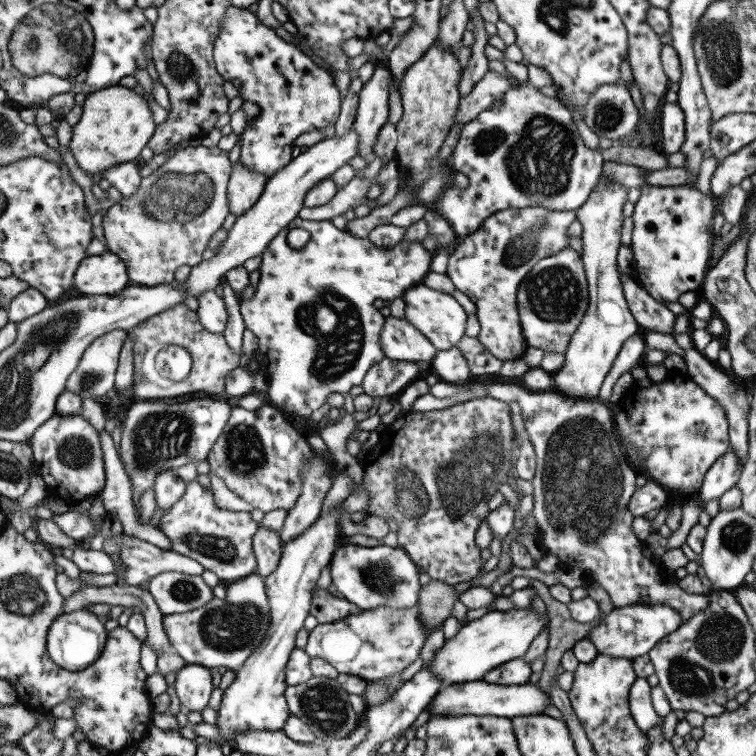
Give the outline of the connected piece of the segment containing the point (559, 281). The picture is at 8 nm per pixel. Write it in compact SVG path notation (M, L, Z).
M568 246L537 261L521 279L516 292L521 334L527 347L563 354L589 303L580 253Z

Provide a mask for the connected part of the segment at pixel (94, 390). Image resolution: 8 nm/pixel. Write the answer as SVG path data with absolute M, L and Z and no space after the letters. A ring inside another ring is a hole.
M115 329L94 338L81 354L77 366L67 377L64 389L78 398L104 401L105 393L114 388L117 356L126 331Z

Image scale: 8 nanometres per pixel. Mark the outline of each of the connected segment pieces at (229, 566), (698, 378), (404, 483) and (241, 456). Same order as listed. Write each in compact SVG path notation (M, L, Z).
M196 481L187 483L183 496L164 511L159 525L159 530L171 542L172 552L195 560L205 570L211 570L222 584L256 572L252 538L258 523L251 520L249 512L229 512L217 508L210 487L203 488Z
M682 349L680 352L681 357L686 364L686 373L690 379L700 386L703 392L707 393L707 396L713 398L721 409L724 411L725 419L728 425L728 449L732 450L737 457L740 458L740 464L744 464L747 458L747 432L748 423L747 416L750 407L747 404L746 392L742 388L739 381L735 378L729 378L723 370L718 368L715 364L708 361L697 349Z
M487 396L473 398L445 410L403 412L385 427L374 448L354 463L356 483L352 491L358 487L368 491L367 508L361 512L383 520L393 519L397 524L398 548L431 579L454 585L475 578L482 573L480 549L474 542L475 531L489 512L487 500L497 492L500 483L507 483L511 458L517 452L512 443L509 406Z
M267 403L255 411L233 408L222 434L219 434L206 457L211 475L219 478L230 492L248 502L253 509L261 510L263 513L277 508L287 511L292 508L302 488L300 477L302 467L306 460L313 456L313 450L310 449L305 438L297 434L297 430L288 422L289 420L285 420L278 409Z

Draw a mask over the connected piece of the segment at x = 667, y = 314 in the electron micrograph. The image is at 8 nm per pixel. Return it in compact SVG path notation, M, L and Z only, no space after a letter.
M619 271L619 279L623 296L631 316L641 328L647 332L659 332L671 335L671 326L676 314L673 314L664 304L651 298L650 294L638 283L637 278Z

